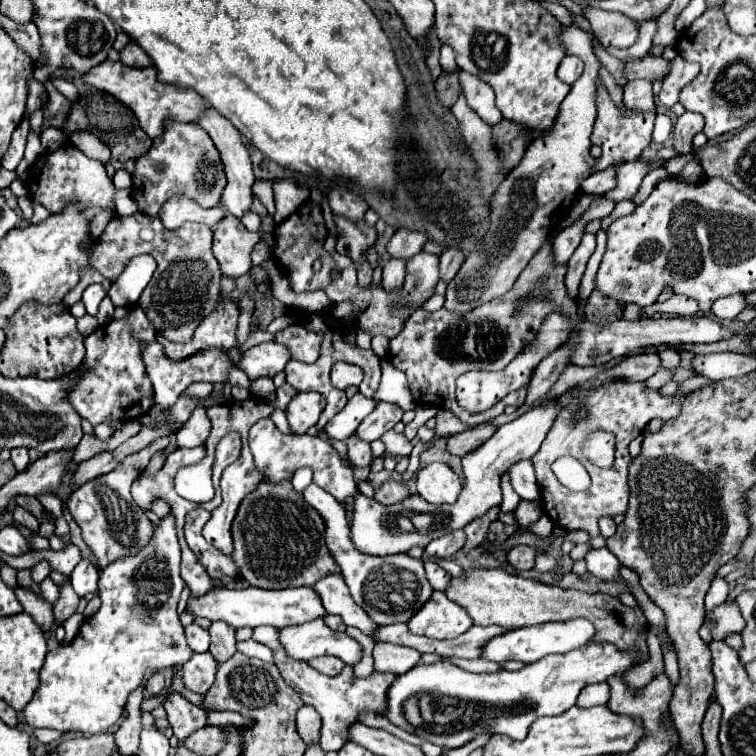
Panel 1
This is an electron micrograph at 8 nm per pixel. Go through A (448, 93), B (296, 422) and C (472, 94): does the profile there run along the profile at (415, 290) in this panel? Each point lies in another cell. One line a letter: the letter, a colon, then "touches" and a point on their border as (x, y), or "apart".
A: apart
B: apart
C: apart

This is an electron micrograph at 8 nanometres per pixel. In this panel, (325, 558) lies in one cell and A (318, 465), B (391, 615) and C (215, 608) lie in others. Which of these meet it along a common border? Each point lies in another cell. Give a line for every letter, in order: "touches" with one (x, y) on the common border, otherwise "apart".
A: touches (276, 482)
B: touches (324, 530)
C: touches (279, 589)

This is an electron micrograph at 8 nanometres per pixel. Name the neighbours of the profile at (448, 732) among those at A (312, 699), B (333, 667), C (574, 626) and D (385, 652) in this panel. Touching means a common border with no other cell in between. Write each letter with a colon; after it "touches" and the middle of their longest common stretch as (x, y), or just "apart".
A: touches (386, 695)
B: apart
C: touches (558, 653)
D: touches (409, 669)

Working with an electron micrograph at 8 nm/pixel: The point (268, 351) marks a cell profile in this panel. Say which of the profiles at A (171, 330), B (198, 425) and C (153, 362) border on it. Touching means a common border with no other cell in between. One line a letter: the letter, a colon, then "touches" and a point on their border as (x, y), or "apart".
A: apart
B: apart
C: touches (245, 373)

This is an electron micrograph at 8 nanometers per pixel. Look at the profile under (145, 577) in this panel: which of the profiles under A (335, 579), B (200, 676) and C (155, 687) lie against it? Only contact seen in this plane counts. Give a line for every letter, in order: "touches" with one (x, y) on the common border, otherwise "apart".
A: apart
B: touches (187, 659)
C: touches (153, 671)

